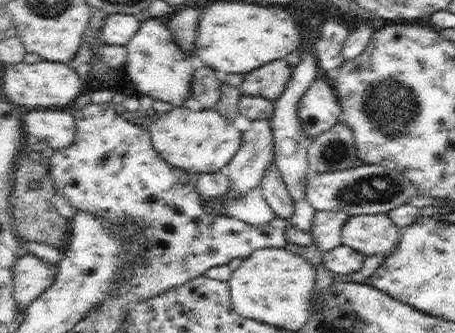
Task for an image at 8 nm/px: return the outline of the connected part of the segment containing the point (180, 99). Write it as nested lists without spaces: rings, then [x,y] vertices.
[[[146,18],[139,34],[128,44],[127,49],[129,57],[125,72],[140,94],[171,102],[175,107],[183,107],[187,100],[194,98],[194,80],[198,69],[193,64],[193,53],[180,46],[166,19]]]

